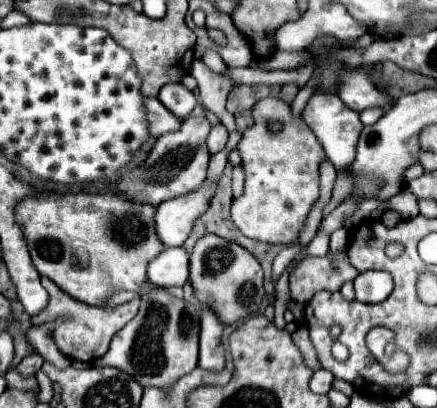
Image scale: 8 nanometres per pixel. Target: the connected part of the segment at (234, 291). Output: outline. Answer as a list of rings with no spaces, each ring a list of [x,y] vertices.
[[[216,235],[202,237],[190,253],[190,283],[194,297],[210,307],[222,325],[234,325],[248,315],[260,313],[264,301],[264,275],[260,263],[240,245]]]

